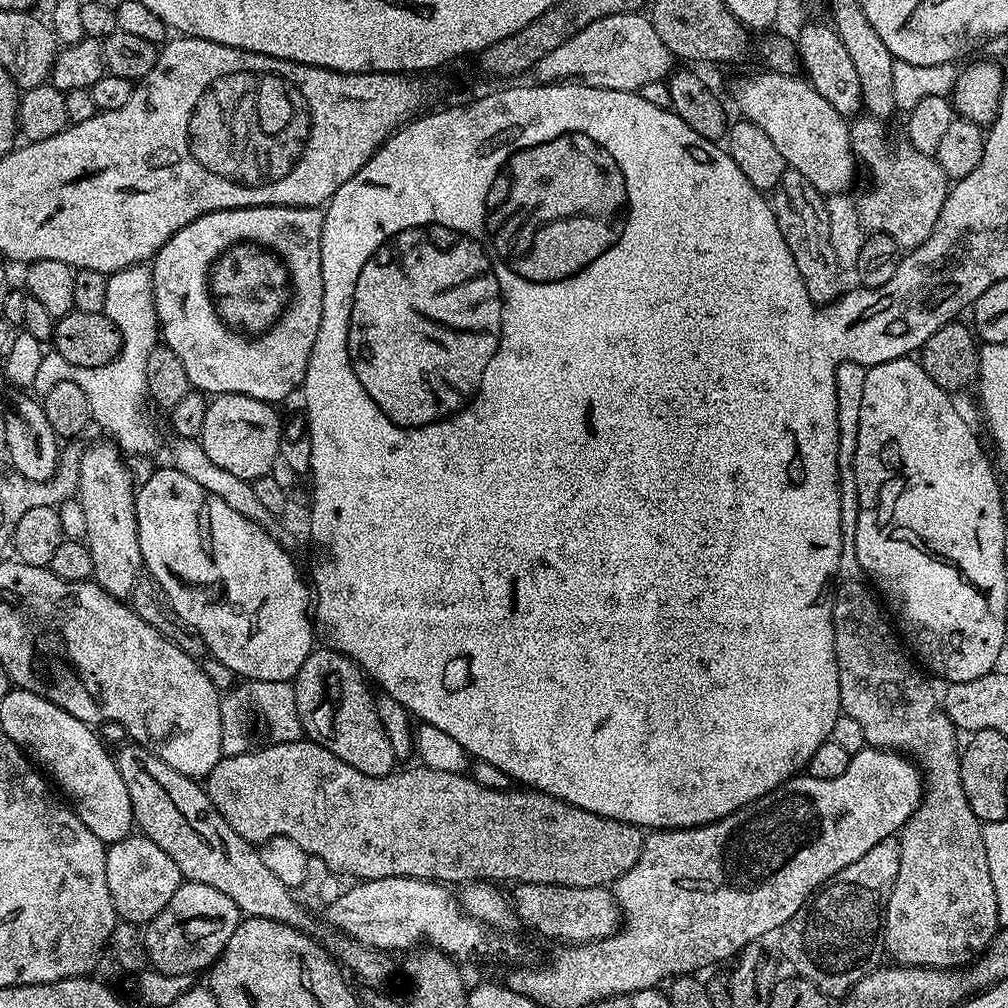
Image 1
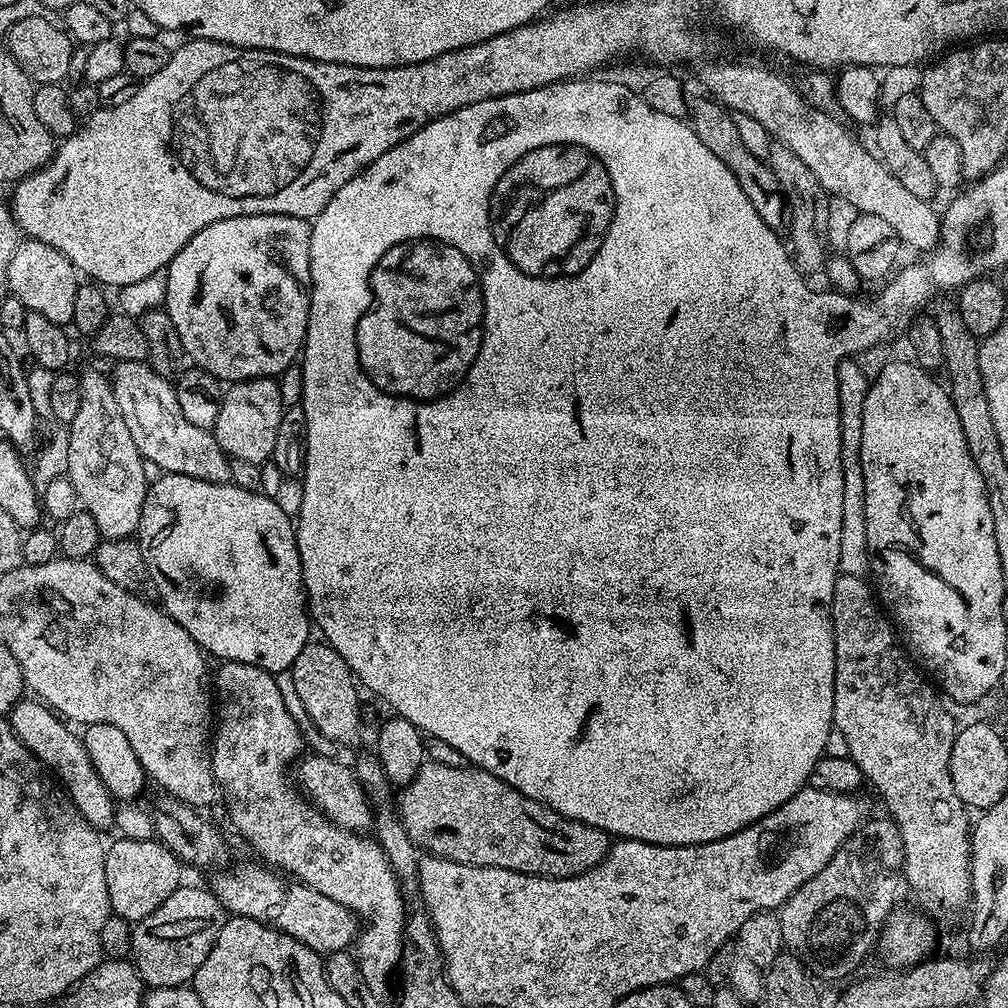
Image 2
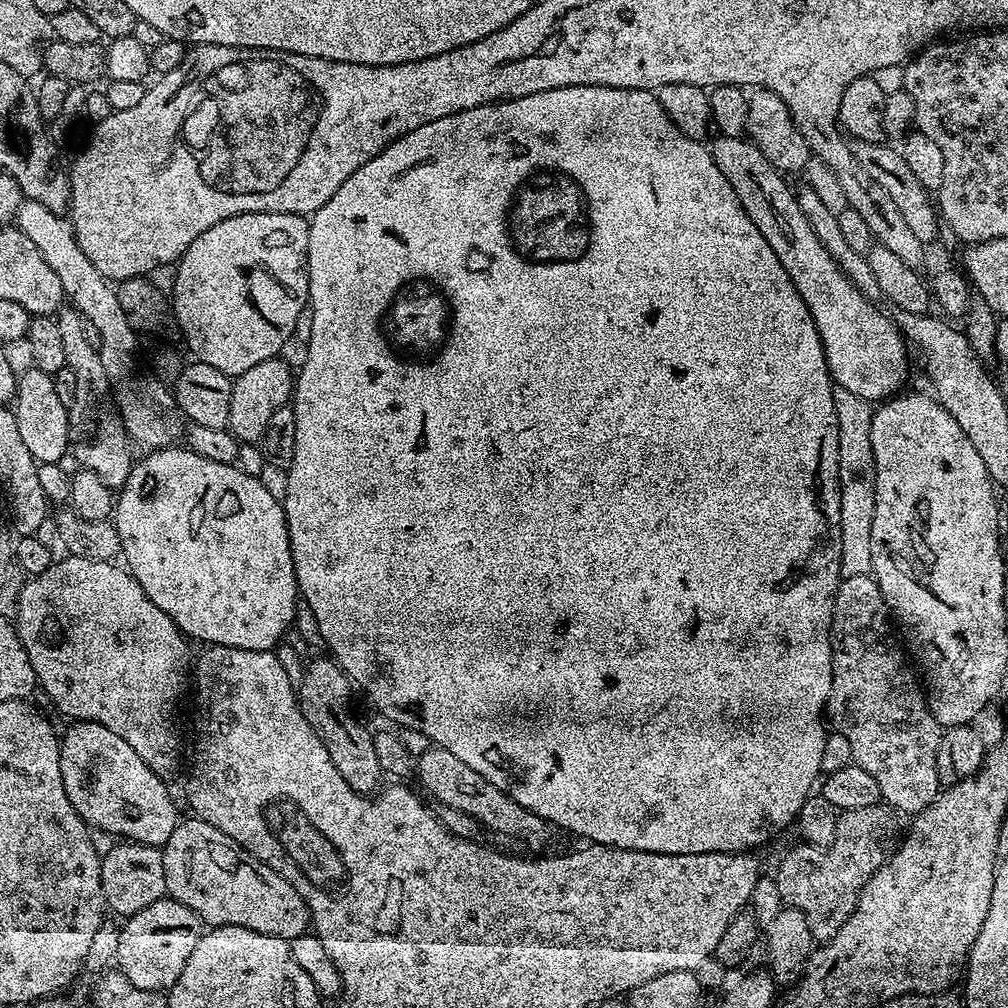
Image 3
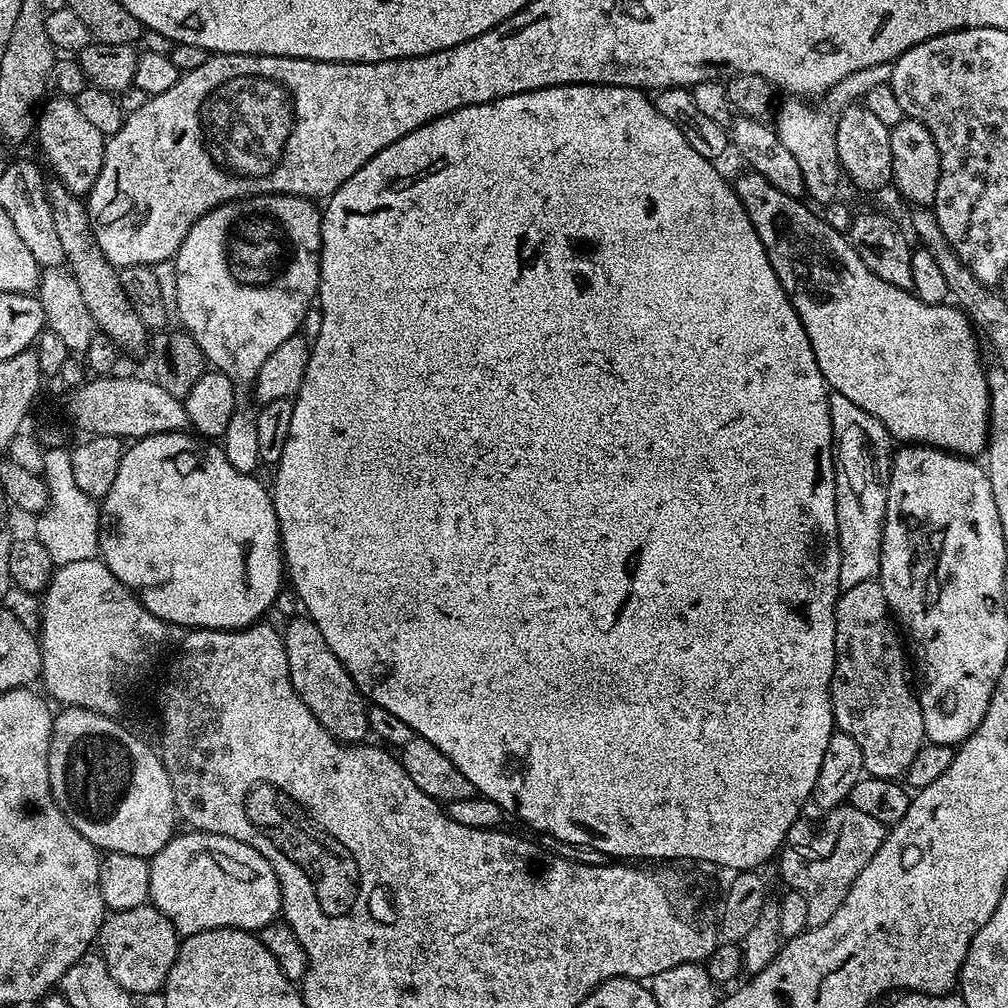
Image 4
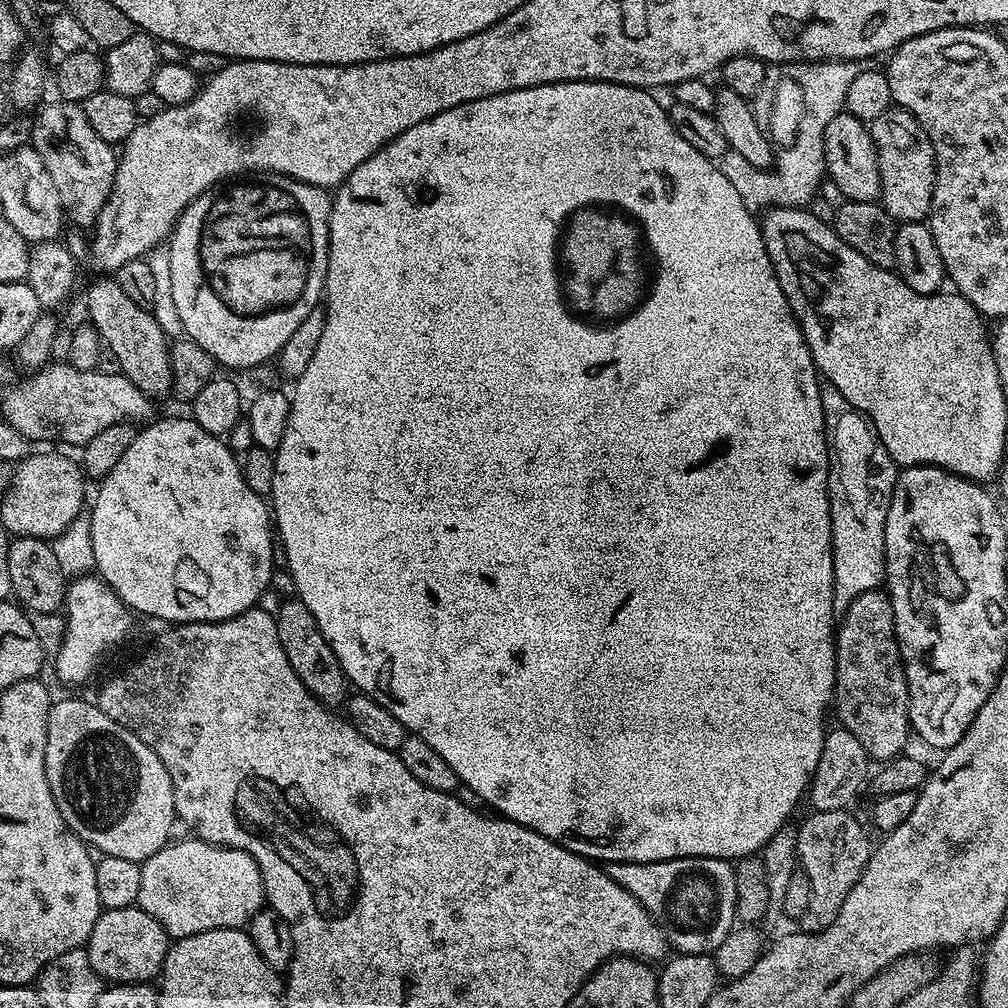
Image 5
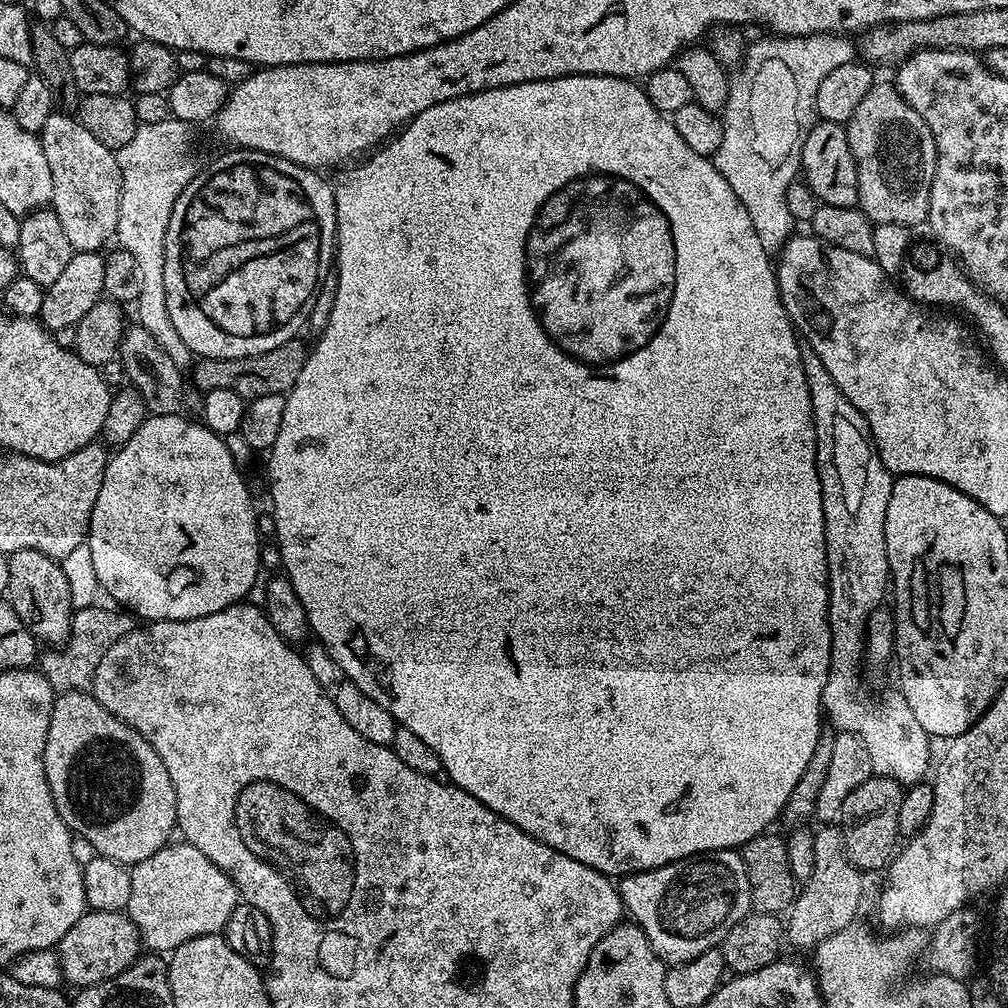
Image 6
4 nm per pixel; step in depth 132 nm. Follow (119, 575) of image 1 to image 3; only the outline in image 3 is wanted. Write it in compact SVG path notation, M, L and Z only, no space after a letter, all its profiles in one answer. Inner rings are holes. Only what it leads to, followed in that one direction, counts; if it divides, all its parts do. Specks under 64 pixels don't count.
M71 306L61 307L55 313L58 331L65 346L66 366L74 370L74 402L67 405L70 451L77 456L80 468L89 468L106 486L113 490L123 488L134 463L133 445L120 418L120 409L112 396L112 387L102 367L99 347L88 341L90 328L80 312ZM129 444L129 445L128 445ZM132 447L132 448L131 448Z

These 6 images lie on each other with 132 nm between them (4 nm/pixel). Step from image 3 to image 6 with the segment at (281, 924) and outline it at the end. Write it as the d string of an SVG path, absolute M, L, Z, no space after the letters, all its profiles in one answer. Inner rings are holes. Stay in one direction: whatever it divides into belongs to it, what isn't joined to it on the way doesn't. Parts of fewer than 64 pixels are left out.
M187 842L169 843L159 848L150 858L131 865L130 902L126 914L132 920L132 926L140 936L145 949L156 954L171 954L178 946L190 942L199 936L215 936L223 933L226 922L238 903L236 884L221 868L214 866L202 850Z

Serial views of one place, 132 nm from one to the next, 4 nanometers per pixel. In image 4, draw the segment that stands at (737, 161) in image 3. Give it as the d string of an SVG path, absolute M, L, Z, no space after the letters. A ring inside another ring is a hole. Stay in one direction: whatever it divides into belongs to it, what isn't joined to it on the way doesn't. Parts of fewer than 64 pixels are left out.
M744 170L734 180L734 187L758 238L762 238L778 282L782 282L810 338L818 370L822 370L829 389L878 418L893 441L901 445L942 448L966 458L981 455L988 441L989 386L987 371L980 360L977 333L967 315L951 303L927 304L907 288L882 282L858 258L845 233L832 229L823 215L815 216L803 199L787 196L770 186L762 174Z

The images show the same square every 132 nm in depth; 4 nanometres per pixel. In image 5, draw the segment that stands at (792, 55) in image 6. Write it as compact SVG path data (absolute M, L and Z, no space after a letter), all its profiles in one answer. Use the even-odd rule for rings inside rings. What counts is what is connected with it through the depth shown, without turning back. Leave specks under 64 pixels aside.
M822 60L819 62L789 62L786 64L774 64L767 69L762 86L756 95L751 97L752 113L758 122L758 126L763 130L764 135L772 141L778 149L774 156L774 174L765 172L763 169L755 168L742 158L742 154L731 150L724 153L719 161L722 174L730 178L734 190L742 197L742 202L753 210L759 208L799 208L807 205L813 197L817 195L816 187L820 184L820 179L825 179L824 171L824 135L826 126L841 112L846 90L850 82L862 70L859 60Z

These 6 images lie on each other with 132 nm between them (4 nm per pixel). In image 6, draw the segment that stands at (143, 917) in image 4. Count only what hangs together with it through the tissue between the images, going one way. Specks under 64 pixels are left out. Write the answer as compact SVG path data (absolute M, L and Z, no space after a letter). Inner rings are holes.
M85 911L84 916L78 918L78 922L74 922L74 926L70 926L70 930L66 930L66 934L60 939L58 945L60 969L64 979L69 985L76 984L77 989L89 988L91 984L106 982L110 978L122 974L122 970L130 967L141 955L141 952L140 936L133 928L131 918L124 912Z

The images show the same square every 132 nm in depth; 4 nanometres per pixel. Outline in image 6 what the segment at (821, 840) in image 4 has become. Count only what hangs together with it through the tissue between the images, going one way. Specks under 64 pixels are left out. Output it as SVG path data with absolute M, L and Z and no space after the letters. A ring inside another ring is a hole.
M820 826L814 833L814 872L802 884L792 907L786 912L787 943L789 940L794 947L808 950L815 949L826 938L846 930L857 919L865 880L860 869L854 867L844 855L844 839L839 827Z

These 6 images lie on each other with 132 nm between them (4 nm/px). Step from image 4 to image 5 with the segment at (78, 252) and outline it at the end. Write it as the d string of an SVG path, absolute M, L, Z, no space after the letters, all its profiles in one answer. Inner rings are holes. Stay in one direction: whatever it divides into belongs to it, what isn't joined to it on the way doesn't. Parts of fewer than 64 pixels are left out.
M115 282L96 284L88 292L87 319L100 331L102 343L109 352L120 359L120 371L142 394L149 398L169 395L172 392L172 367L170 366L170 337L158 326L151 311L126 298L122 286Z

